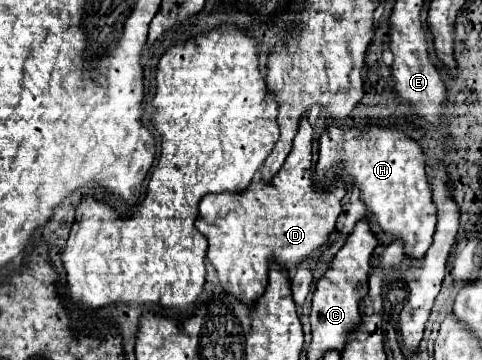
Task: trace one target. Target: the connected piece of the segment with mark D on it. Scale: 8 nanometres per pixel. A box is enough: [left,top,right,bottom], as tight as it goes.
[195,117,345,307]

